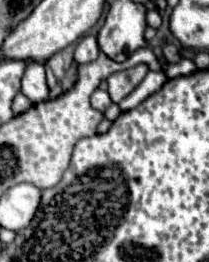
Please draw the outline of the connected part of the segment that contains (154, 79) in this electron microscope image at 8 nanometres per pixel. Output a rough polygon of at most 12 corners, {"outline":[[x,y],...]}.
{"outline":[[150,71],[128,97],[118,103],[130,111],[164,85],[164,73]]}

